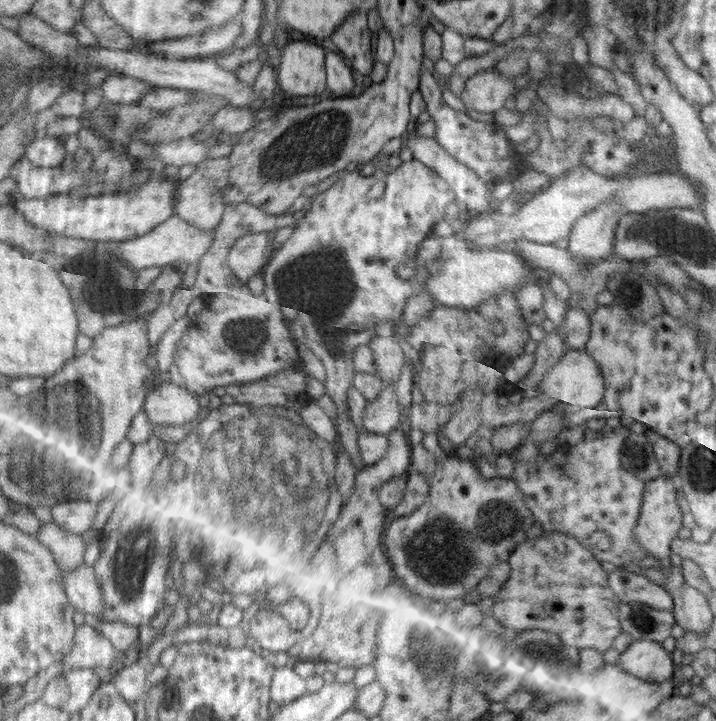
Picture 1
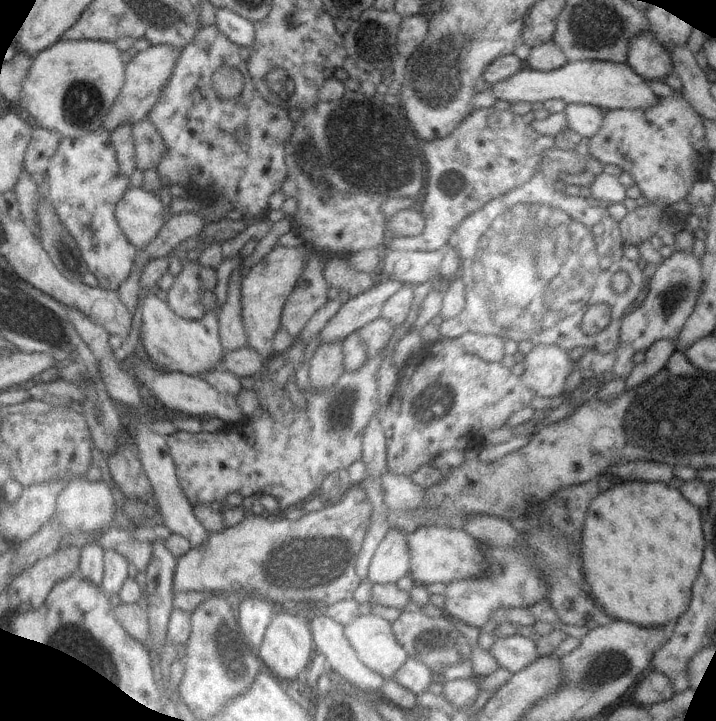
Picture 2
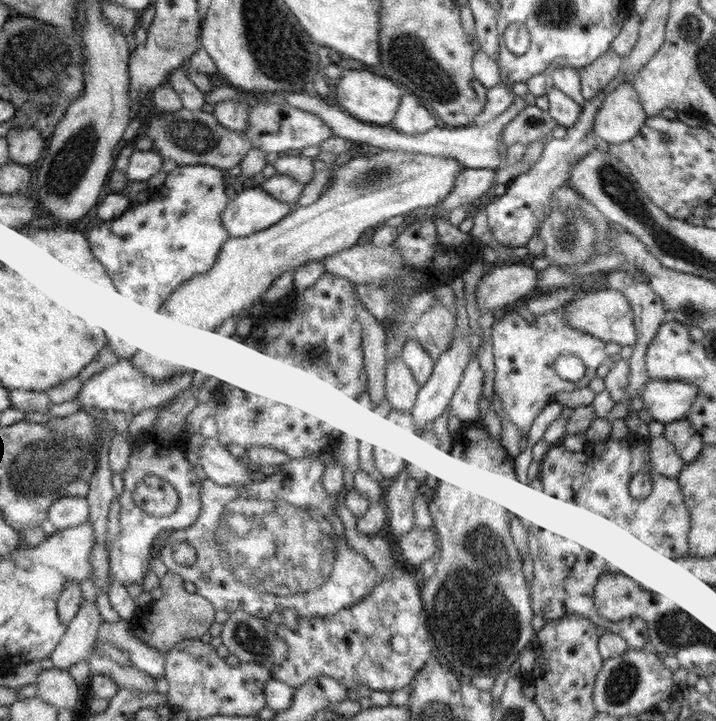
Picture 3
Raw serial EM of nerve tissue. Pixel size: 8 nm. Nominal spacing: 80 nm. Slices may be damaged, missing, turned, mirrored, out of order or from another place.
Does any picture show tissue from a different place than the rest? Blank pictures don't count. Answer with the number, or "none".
none

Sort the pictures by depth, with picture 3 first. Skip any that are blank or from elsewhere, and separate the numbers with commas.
3, 2, 1

